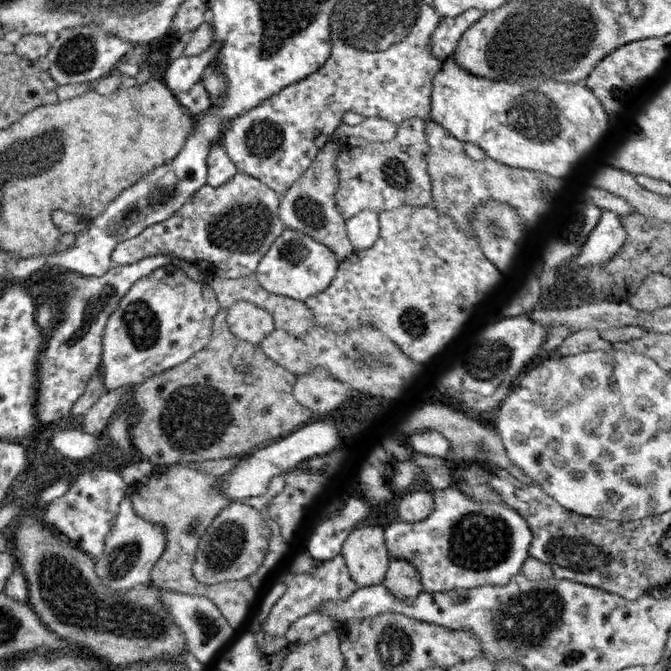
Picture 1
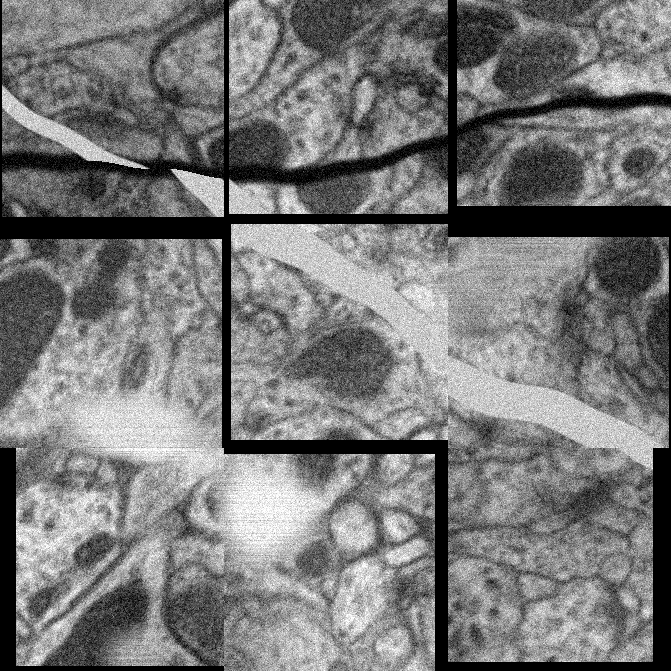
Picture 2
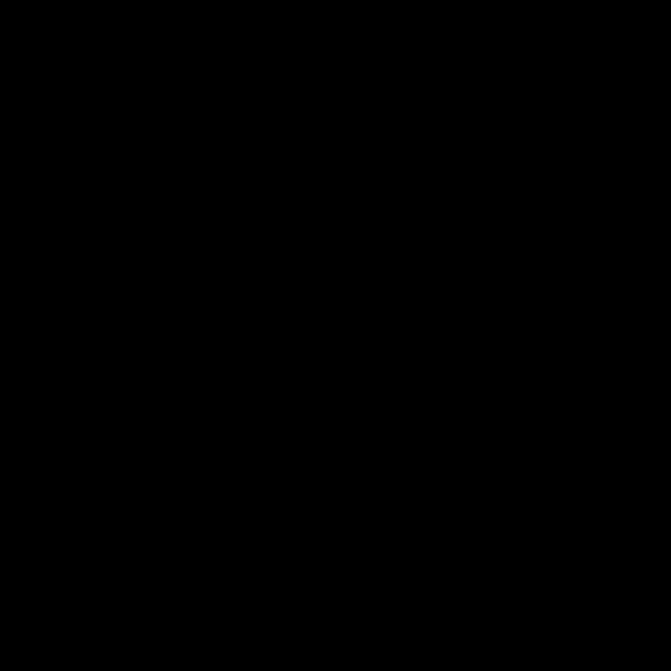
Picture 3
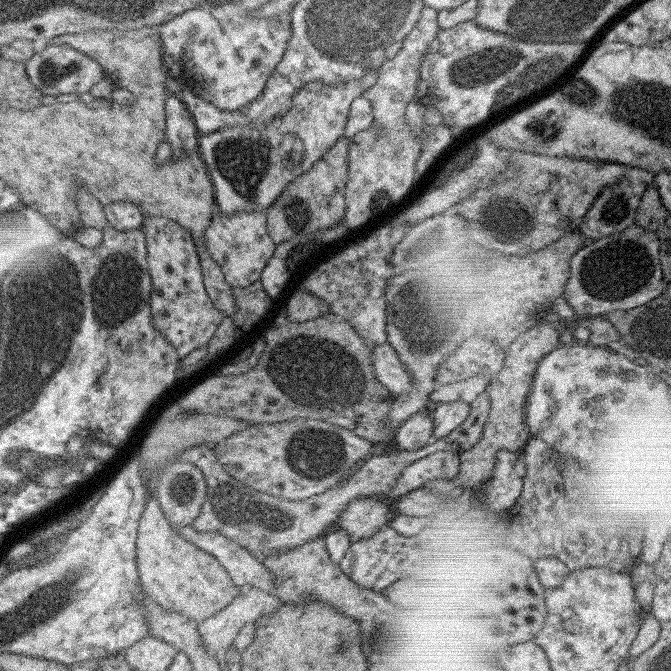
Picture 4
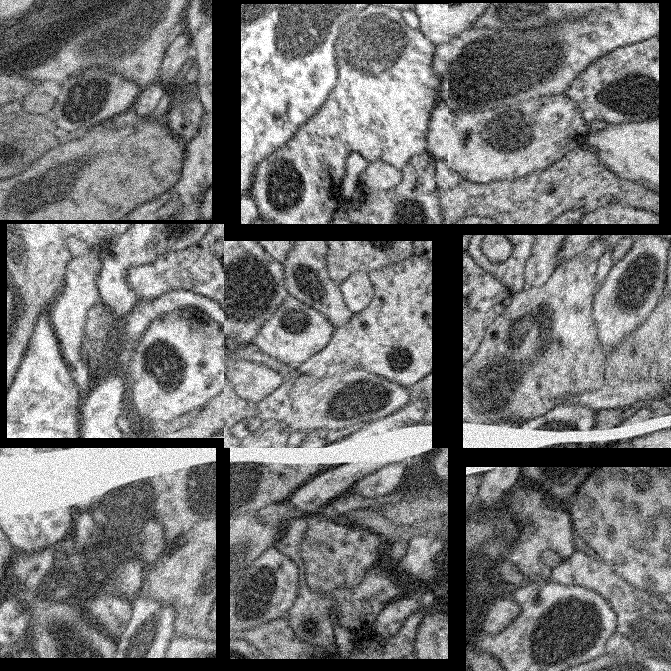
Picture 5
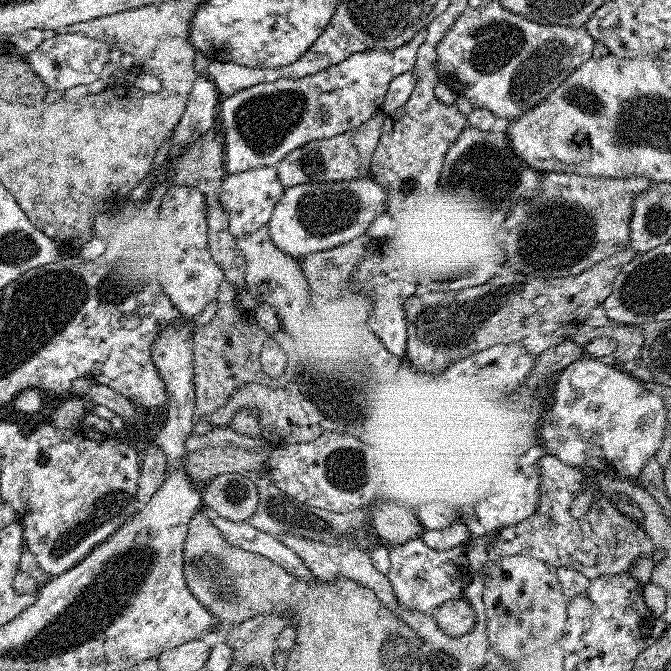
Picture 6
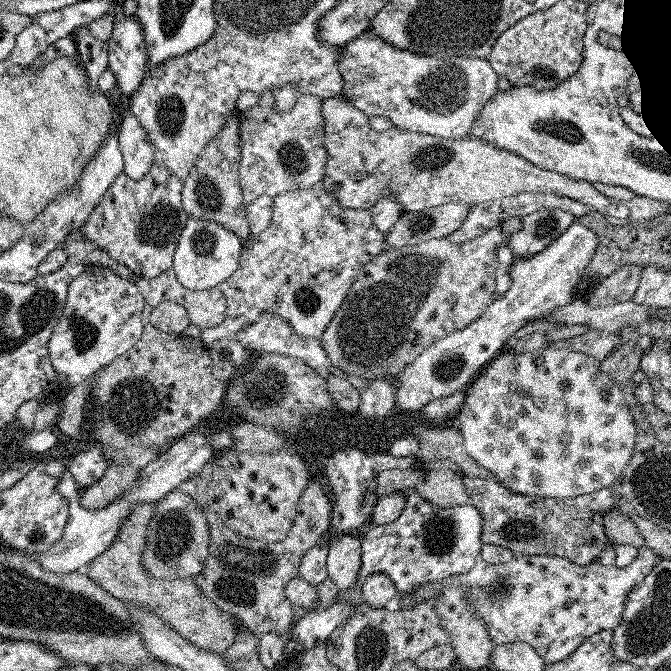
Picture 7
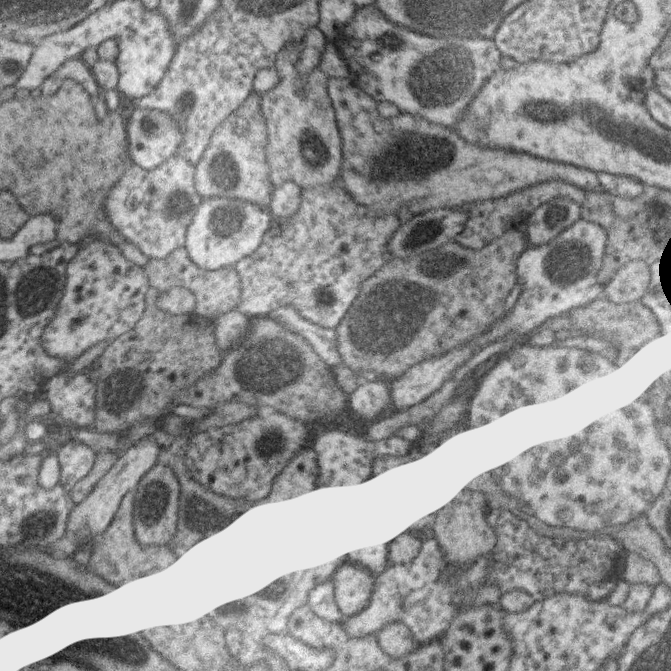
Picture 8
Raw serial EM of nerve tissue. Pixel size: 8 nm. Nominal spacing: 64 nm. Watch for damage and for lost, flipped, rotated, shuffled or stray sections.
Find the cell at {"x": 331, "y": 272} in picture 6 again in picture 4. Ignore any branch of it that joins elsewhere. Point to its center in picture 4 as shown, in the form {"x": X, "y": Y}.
{"x": 302, "y": 307}

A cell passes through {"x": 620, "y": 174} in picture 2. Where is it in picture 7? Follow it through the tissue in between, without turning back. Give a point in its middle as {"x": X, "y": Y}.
{"x": 539, "y": 230}

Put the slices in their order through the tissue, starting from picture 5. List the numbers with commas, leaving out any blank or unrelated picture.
5, 1, 7, 8, 4, 6, 2

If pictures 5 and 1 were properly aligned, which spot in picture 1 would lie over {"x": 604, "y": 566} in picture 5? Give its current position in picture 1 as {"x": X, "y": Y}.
{"x": 526, "y": 484}

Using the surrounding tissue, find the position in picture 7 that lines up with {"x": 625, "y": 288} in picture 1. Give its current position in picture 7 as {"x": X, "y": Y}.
{"x": 587, "y": 289}

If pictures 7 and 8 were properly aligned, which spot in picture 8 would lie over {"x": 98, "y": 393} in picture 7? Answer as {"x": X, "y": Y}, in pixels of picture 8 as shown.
{"x": 86, "y": 381}

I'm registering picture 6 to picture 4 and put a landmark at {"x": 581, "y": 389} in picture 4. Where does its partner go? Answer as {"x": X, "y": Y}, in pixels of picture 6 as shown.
{"x": 591, "y": 406}

